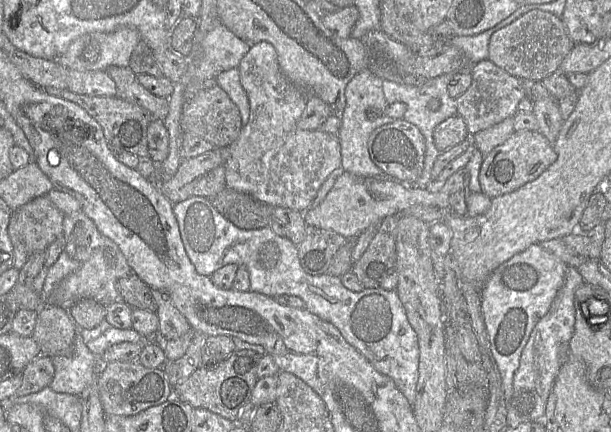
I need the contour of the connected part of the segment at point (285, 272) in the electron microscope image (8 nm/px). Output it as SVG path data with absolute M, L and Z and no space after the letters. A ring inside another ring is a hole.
M192 196L174 204L173 211L178 221L186 253L198 274L211 277L215 271L227 264L244 265L249 272L250 291L273 298L280 295L298 296L304 301L305 309L333 324L344 339L358 350L378 372L390 377L413 406L418 382L419 345L417 335L407 319L396 290L365 288L361 292L354 292L347 289L338 276L326 273L310 275L301 266L298 246L287 237L278 236L270 226L254 230L240 229L221 215L208 198Z

